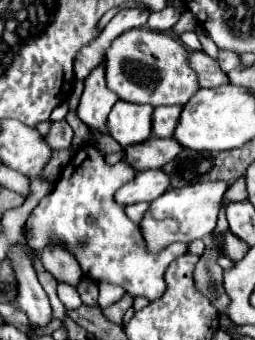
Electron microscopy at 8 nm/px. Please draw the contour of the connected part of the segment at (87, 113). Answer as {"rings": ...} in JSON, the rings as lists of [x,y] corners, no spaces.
{"rings":[[[100,64],[96,70],[92,70],[92,74],[84,82],[84,94],[80,98],[78,116],[92,130],[98,130],[100,134],[110,134],[106,118],[108,118],[108,114],[116,102],[118,102],[116,94],[112,94],[106,88],[104,66]]]}

